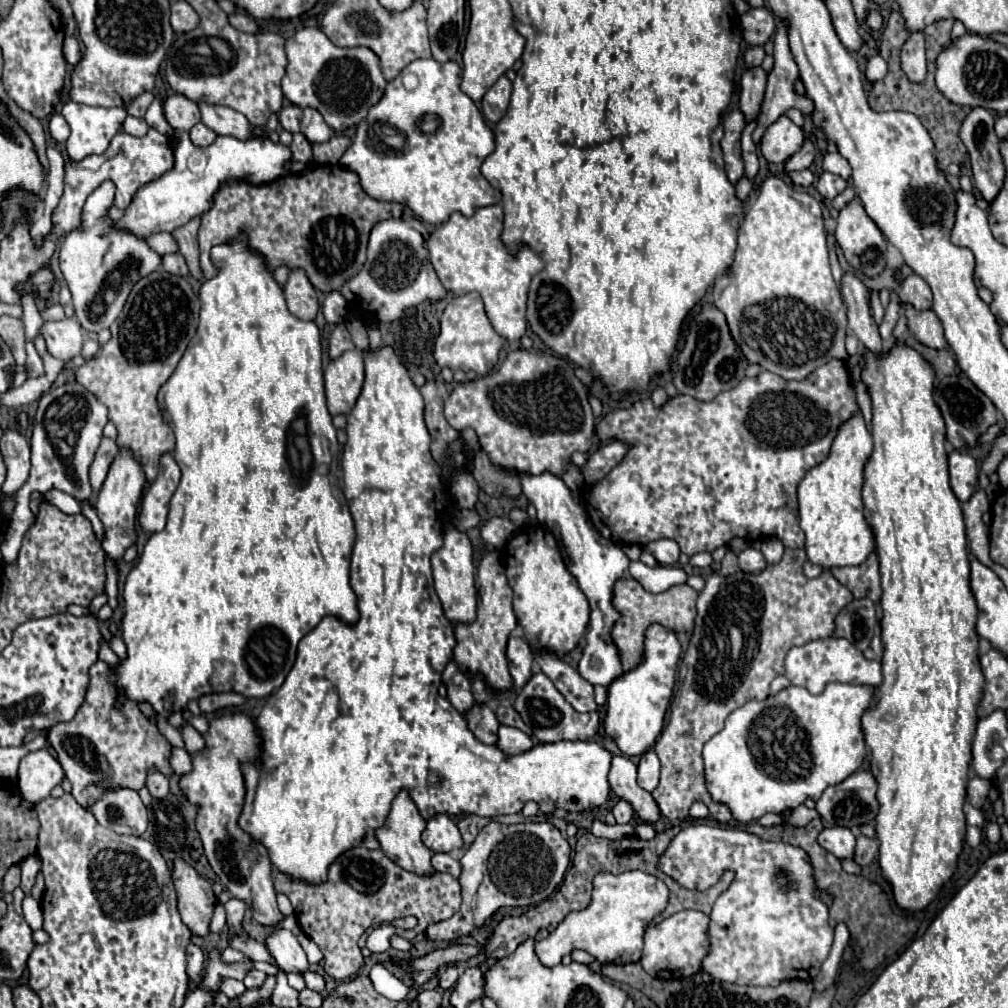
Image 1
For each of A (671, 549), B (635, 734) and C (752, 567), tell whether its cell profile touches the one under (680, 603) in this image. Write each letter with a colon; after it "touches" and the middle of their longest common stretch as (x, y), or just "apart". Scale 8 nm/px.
A: apart
B: touches (643, 641)
C: apart

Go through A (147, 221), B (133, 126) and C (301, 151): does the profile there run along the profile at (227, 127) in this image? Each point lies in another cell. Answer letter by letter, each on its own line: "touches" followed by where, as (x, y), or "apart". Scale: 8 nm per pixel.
A: touches (235, 137)
B: apart
C: apart

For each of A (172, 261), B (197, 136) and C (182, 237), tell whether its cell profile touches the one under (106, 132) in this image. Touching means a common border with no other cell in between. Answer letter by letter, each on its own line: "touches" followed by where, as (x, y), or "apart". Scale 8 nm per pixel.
A: apart
B: apart
C: apart

